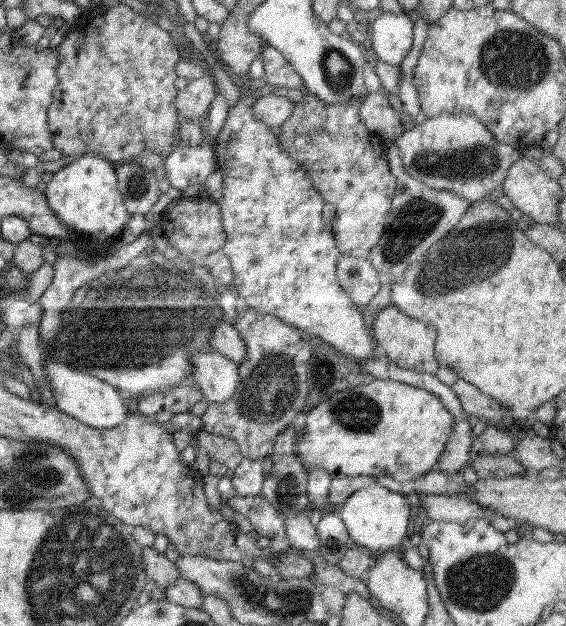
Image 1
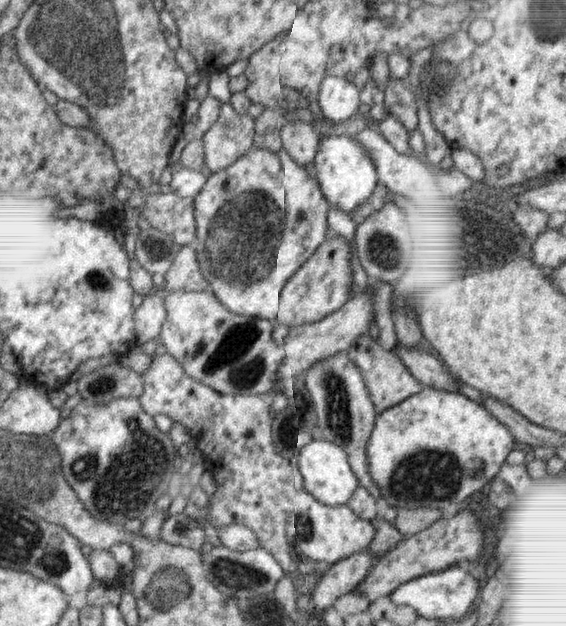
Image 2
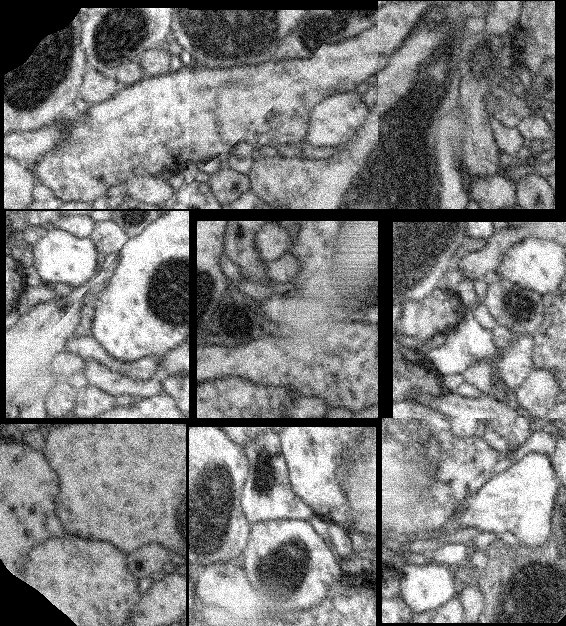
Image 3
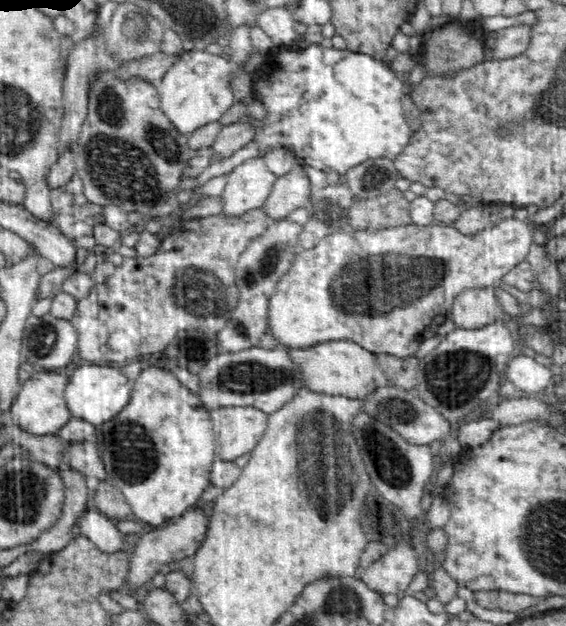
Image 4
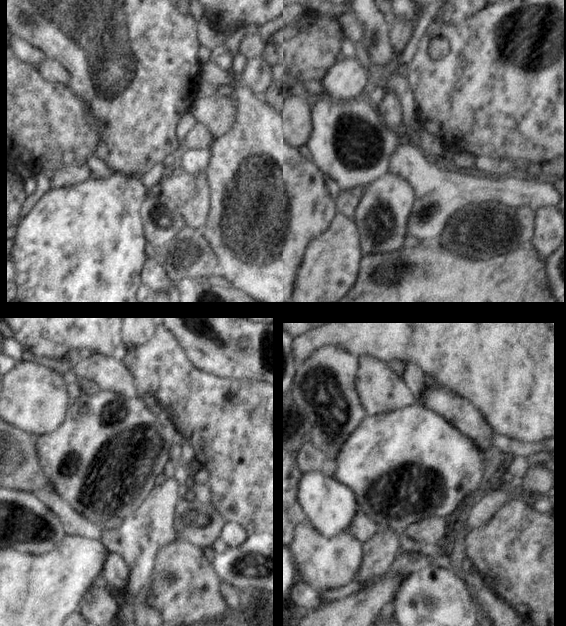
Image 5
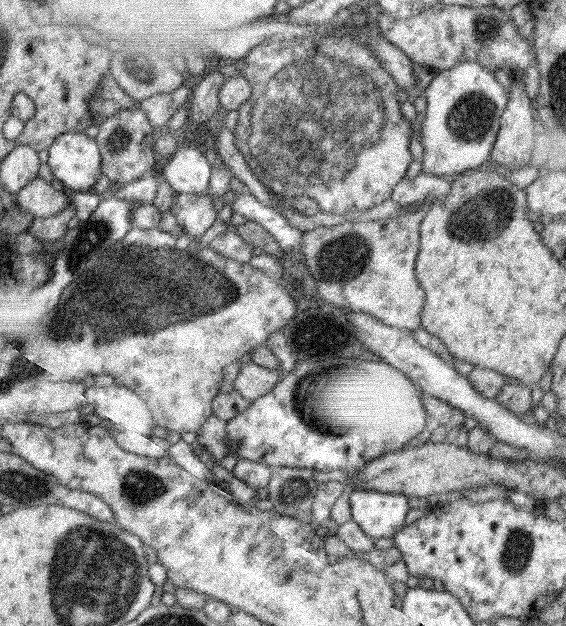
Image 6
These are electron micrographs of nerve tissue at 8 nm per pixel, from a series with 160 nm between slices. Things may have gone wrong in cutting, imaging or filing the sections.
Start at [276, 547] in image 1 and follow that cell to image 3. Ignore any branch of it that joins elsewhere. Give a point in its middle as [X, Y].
[153, 189]

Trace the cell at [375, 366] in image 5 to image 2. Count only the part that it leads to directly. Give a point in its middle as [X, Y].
[386, 379]

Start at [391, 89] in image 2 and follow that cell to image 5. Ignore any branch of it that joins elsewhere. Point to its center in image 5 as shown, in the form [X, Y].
[377, 30]

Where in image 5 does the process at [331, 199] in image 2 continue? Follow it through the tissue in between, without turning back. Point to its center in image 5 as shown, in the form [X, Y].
[350, 141]

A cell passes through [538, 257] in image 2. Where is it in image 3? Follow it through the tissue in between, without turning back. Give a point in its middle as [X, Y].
[223, 584]

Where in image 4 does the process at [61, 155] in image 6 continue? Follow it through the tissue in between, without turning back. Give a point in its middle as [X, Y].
[333, 109]

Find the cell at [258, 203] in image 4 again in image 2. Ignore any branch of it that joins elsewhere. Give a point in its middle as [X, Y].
[149, 318]

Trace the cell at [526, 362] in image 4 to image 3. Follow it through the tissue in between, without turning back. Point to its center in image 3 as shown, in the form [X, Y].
[424, 587]

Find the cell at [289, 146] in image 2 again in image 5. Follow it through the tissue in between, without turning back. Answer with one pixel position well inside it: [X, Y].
[294, 122]

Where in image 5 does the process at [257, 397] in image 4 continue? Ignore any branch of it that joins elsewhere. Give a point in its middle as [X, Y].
[326, 390]

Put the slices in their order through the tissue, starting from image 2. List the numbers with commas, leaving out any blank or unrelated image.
2, 5, 4, 1, 3, 6

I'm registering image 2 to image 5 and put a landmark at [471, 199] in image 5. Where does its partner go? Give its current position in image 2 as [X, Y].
[473, 200]

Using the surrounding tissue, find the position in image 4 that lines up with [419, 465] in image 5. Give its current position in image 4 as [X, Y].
[151, 470]

